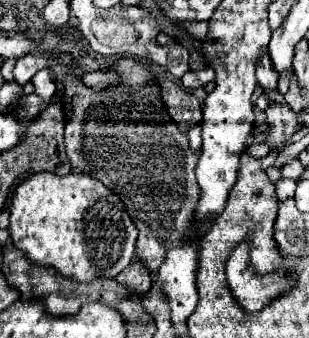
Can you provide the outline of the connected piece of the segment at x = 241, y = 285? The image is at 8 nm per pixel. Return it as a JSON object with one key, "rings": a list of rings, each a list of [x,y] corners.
{"rings":[[[240,244],[226,266],[226,278],[230,282],[230,290],[234,292],[236,300],[250,312],[260,310],[272,298],[284,294],[290,288],[290,280],[284,272],[258,276],[250,268],[248,260],[248,246]]]}

